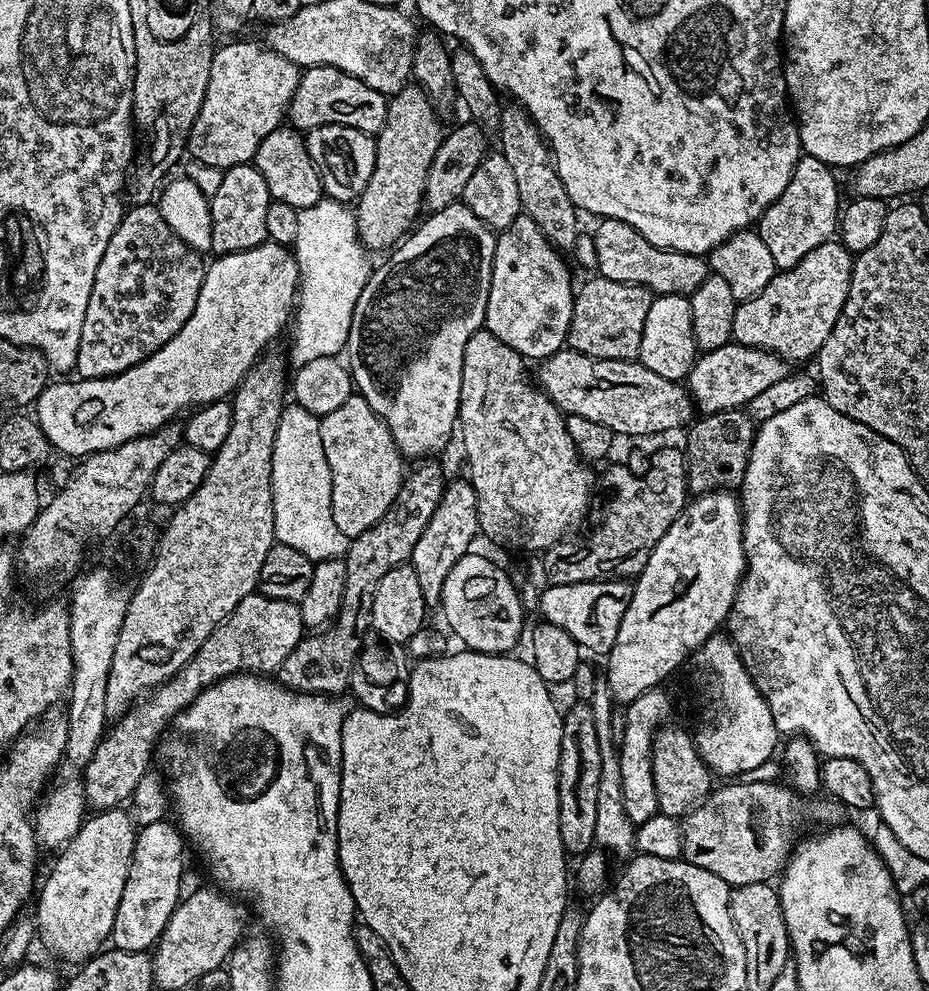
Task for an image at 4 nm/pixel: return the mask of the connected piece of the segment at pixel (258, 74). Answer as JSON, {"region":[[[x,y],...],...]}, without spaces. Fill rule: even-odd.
{"region":[[[240,40],[221,48],[219,45],[213,51],[206,98],[188,135],[187,151],[191,159],[220,169],[247,164],[255,157],[256,147],[266,134],[270,134],[272,127],[285,123],[302,69],[282,58],[282,54],[260,44]]]}

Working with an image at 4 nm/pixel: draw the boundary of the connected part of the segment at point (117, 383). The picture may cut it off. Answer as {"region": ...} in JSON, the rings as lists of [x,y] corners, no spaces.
{"region":[[[265,242],[241,252],[217,255],[215,259],[213,264],[211,261],[207,265],[194,314],[190,314],[182,330],[178,330],[178,334],[174,334],[174,338],[153,356],[116,376],[104,376],[101,380],[64,378],[61,384],[50,382],[42,390],[34,405],[34,418],[55,451],[57,448],[75,458],[105,452],[171,425],[179,412],[187,413],[193,406],[213,404],[235,393],[245,374],[261,359],[263,348],[274,343],[287,324],[289,327],[301,276],[293,249],[282,244]]]}

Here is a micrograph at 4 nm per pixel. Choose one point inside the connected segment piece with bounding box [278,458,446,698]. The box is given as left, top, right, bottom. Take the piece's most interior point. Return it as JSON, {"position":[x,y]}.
{"position":[322,663]}

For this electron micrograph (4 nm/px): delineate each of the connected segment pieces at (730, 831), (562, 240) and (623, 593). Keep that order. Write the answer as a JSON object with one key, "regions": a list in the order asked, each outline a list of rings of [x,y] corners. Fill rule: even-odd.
{"regions":[[[[756,778],[728,782],[725,783],[728,784],[725,788],[717,787],[693,812],[683,817],[680,830],[684,847],[683,859],[694,866],[702,866],[702,870],[710,870],[710,874],[718,874],[718,878],[722,878],[722,882],[726,882],[733,889],[747,884],[775,881],[783,873],[784,865],[787,864],[794,847],[792,831],[796,828],[796,815],[800,812],[800,804],[796,801],[797,793],[783,783],[771,784],[768,780],[752,779]]],[[[514,102],[503,105],[498,135],[499,149],[513,168],[514,179],[517,180],[523,213],[533,218],[543,236],[559,251],[567,252],[566,250],[572,249],[578,240],[579,211],[558,176],[556,161],[547,140],[523,105]]],[[[624,578],[602,579],[578,582],[577,585],[548,586],[541,594],[538,607],[543,619],[554,626],[562,626],[579,644],[581,649],[606,654],[618,638],[618,626],[622,626],[622,616],[630,606],[633,585]]]]}

